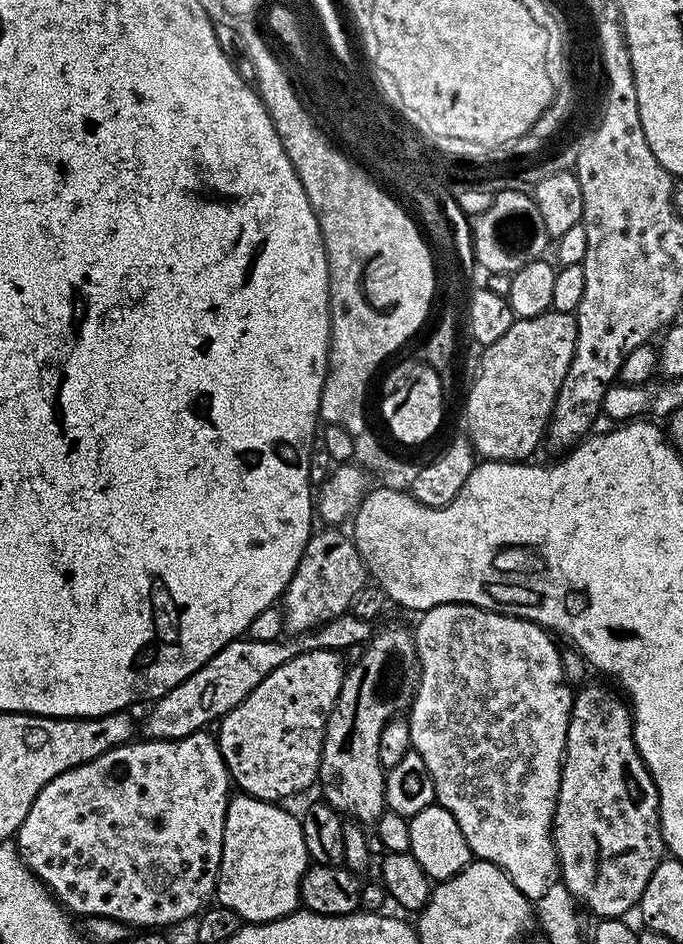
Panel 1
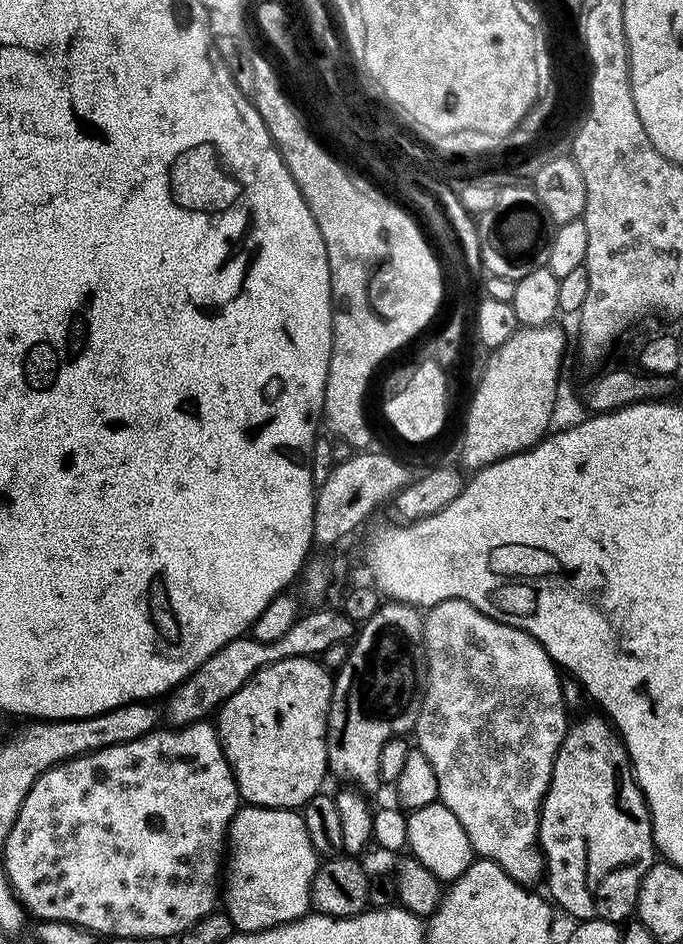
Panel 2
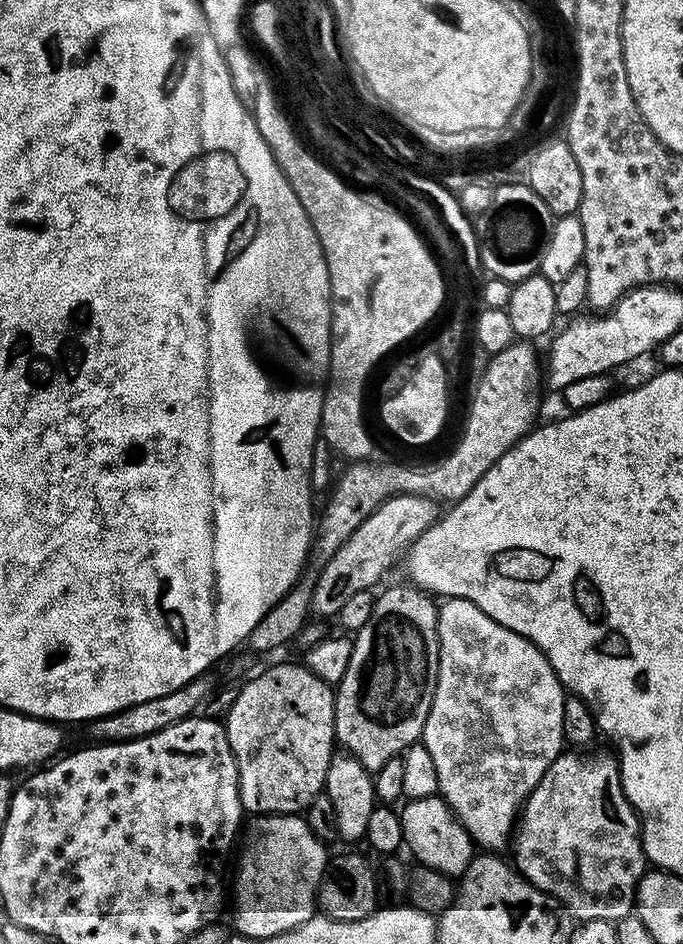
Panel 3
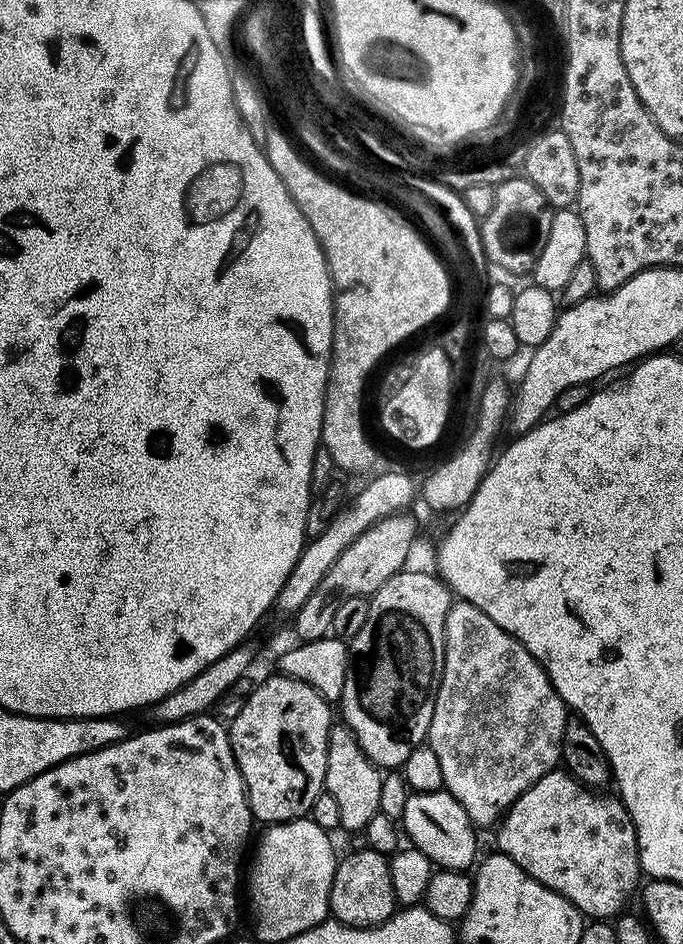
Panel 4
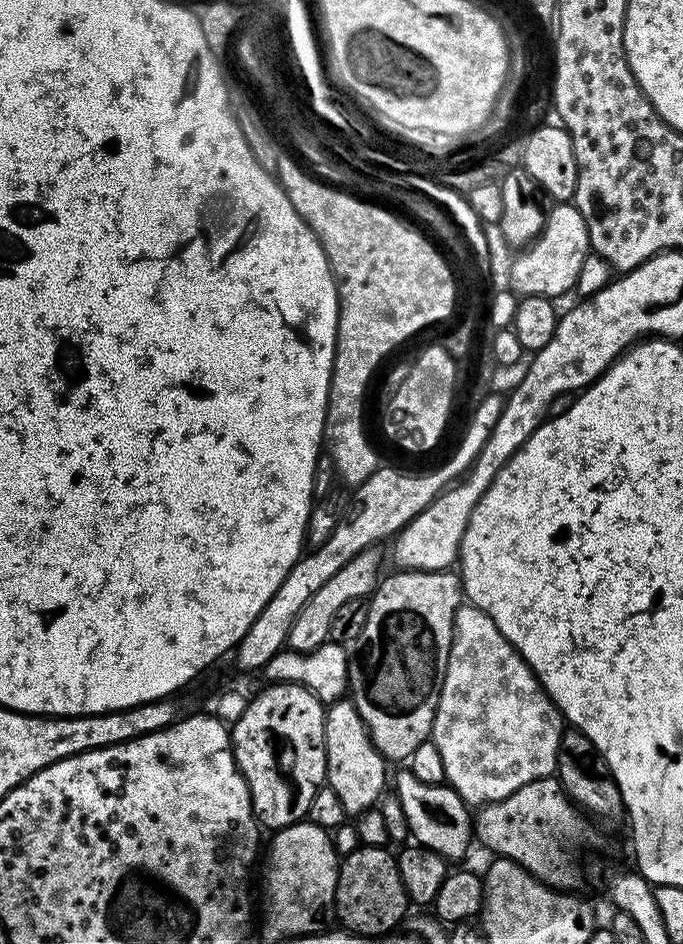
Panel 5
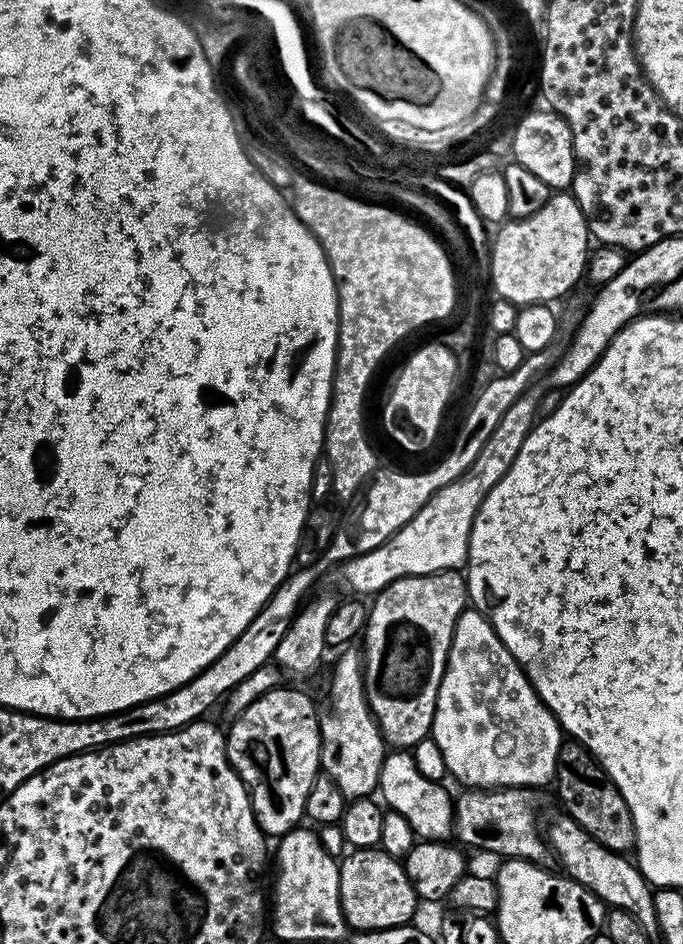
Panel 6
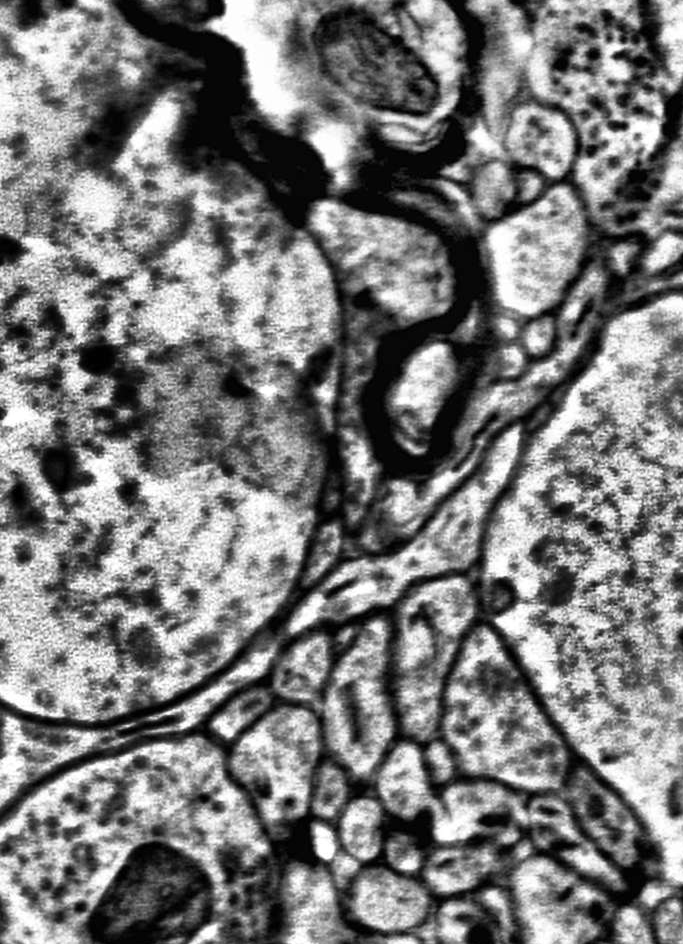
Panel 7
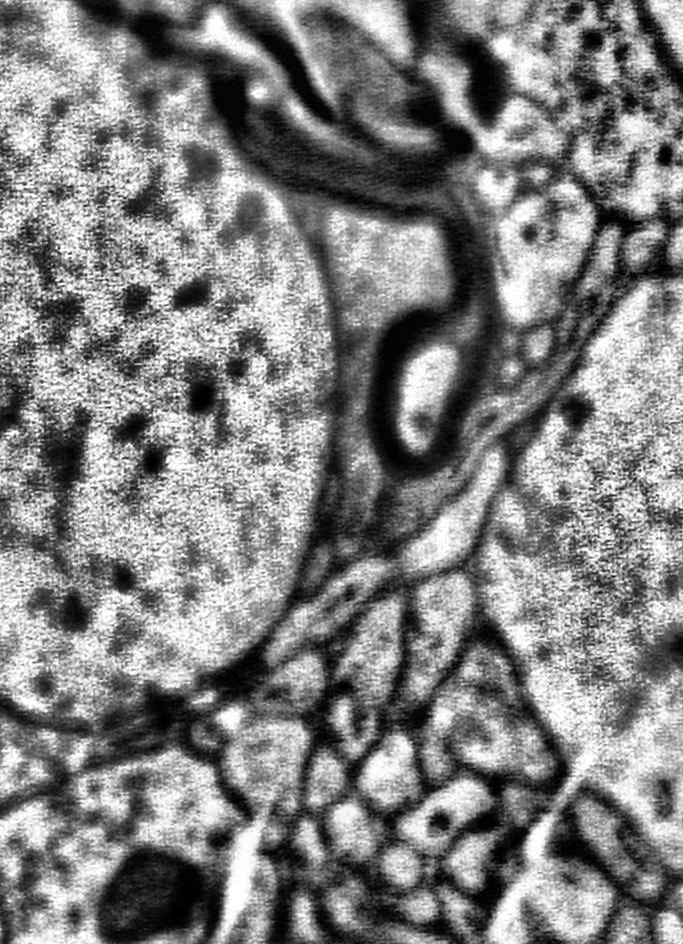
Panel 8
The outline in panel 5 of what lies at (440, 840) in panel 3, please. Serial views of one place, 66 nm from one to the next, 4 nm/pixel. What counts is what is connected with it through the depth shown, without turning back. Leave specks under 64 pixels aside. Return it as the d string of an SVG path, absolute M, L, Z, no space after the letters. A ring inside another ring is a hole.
M410 770L397 774L394 792L402 802L411 839L419 847L434 850L449 862L460 860L467 854L468 843L474 840L474 820L469 805L458 793L444 784L418 782Z

